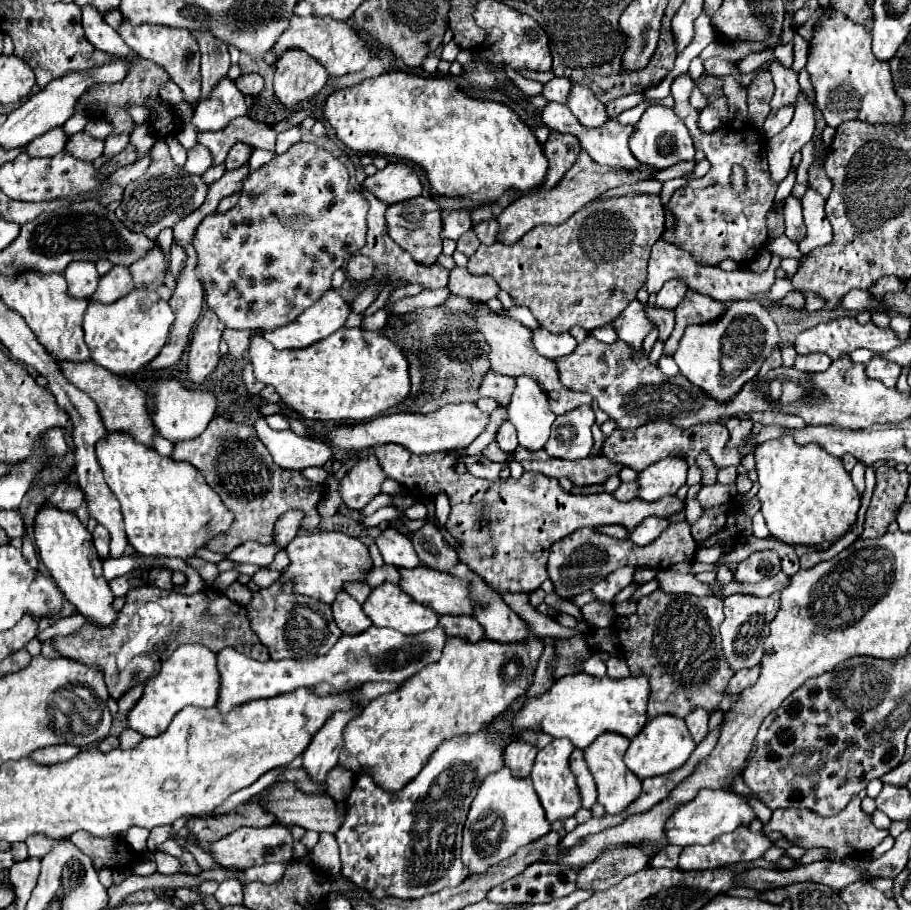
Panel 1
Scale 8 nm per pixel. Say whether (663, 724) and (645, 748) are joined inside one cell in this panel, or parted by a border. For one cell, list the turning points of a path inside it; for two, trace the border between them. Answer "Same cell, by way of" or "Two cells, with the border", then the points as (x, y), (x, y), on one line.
Same cell, by way of (653, 739)

